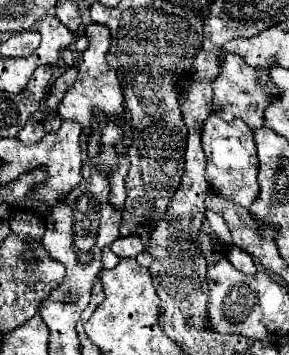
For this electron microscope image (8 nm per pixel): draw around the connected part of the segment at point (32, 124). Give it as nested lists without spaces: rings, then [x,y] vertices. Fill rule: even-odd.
[[[46,109],[44,112],[34,112],[30,116],[30,122],[26,122],[26,126],[20,130],[18,138],[24,142],[24,144],[36,144],[46,132],[50,130],[58,130],[58,126],[62,124],[62,120],[58,118],[58,114],[50,112]]]

